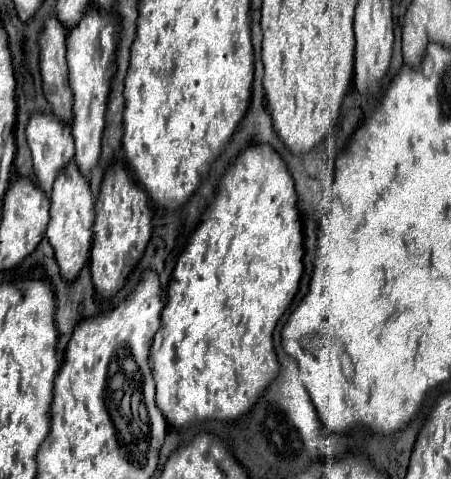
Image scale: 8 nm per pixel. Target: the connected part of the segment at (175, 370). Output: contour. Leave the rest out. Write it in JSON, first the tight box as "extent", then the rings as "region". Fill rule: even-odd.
{"extent":[150,147,304,429],"region":[[[248,147],[224,173],[220,193],[210,203],[204,221],[192,233],[174,267],[162,323],[150,349],[156,405],[168,425],[182,429],[206,419],[204,415],[216,421],[236,421],[252,411],[256,399],[278,375],[280,363],[272,347],[272,331],[292,303],[304,271],[302,217],[296,201],[294,179],[272,147]]]}

